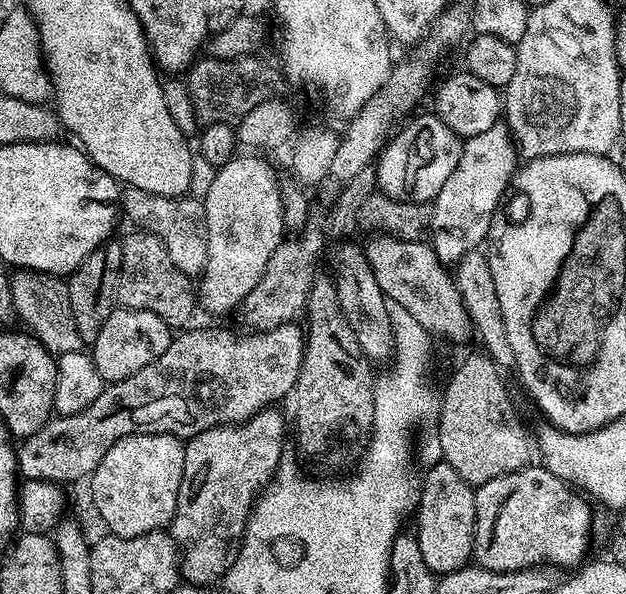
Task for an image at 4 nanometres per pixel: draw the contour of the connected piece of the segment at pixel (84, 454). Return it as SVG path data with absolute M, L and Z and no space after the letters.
M296 322L279 324L264 332L244 330L241 336L235 336L228 328L191 328L173 335L162 358L154 358L150 366L142 366L142 370L138 370L138 374L130 374L130 378L104 386L98 398L80 413L57 415L41 426L40 431L23 437L16 448L19 475L25 481L49 480L68 486L71 480L91 477L106 450L110 450L110 446L124 436L161 432L167 436L191 438L217 424L239 424L242 420L249 420L255 412L276 401L274 399L279 395L287 397L296 387L306 335L305 329L301 325L299 328Z

